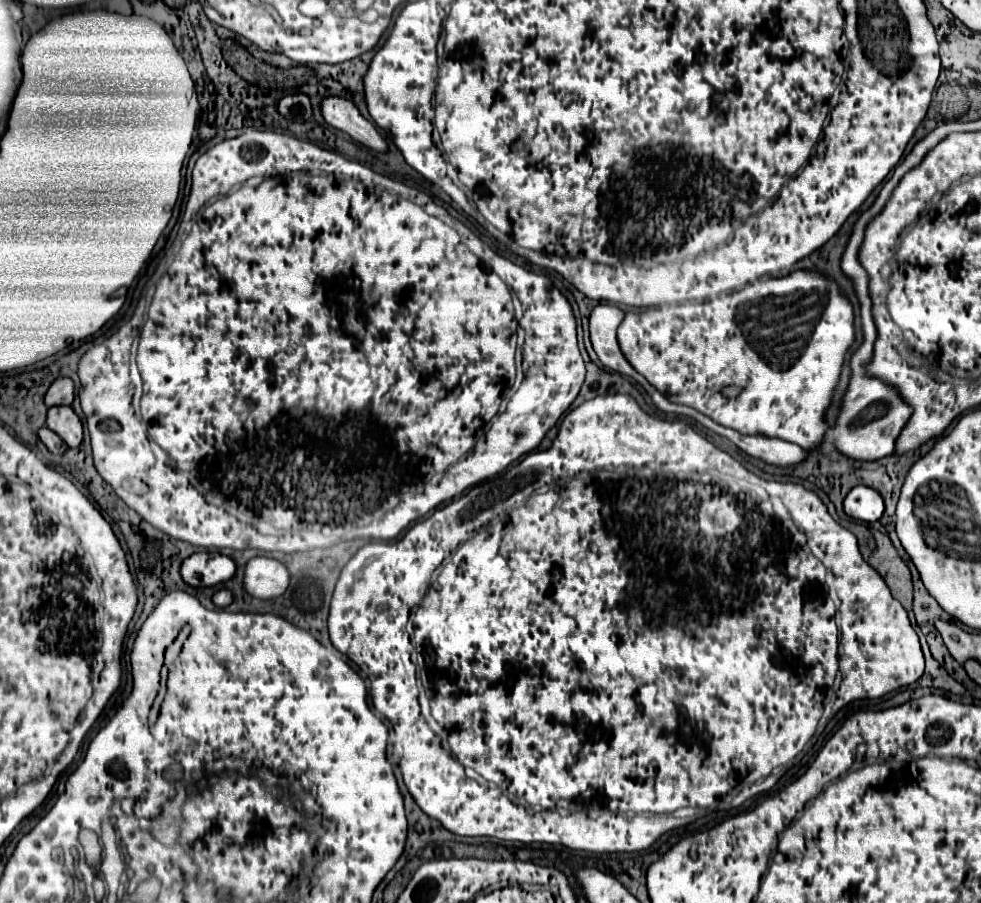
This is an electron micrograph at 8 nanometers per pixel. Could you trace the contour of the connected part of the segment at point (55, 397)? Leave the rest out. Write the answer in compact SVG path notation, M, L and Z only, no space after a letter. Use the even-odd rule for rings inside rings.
M58 378L46 392L44 400L46 406L60 406L60 404L70 406L74 400L74 382L70 378Z

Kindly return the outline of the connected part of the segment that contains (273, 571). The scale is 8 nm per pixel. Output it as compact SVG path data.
M252 558L246 564L246 576L244 576L244 588L254 598L276 598L288 588L288 570L284 564L272 558Z

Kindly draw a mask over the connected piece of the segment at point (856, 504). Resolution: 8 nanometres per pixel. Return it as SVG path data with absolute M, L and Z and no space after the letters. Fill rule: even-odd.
M854 486L844 498L844 512L856 520L876 522L884 514L884 502L876 490L868 486Z

